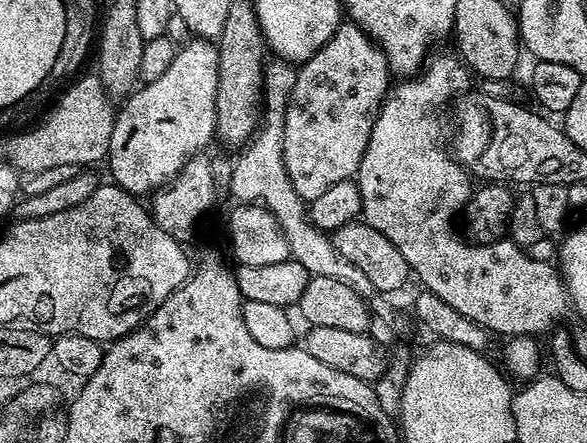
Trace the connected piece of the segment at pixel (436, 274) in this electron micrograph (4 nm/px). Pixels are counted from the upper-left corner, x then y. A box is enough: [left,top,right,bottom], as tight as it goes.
[357,55,569,338]

